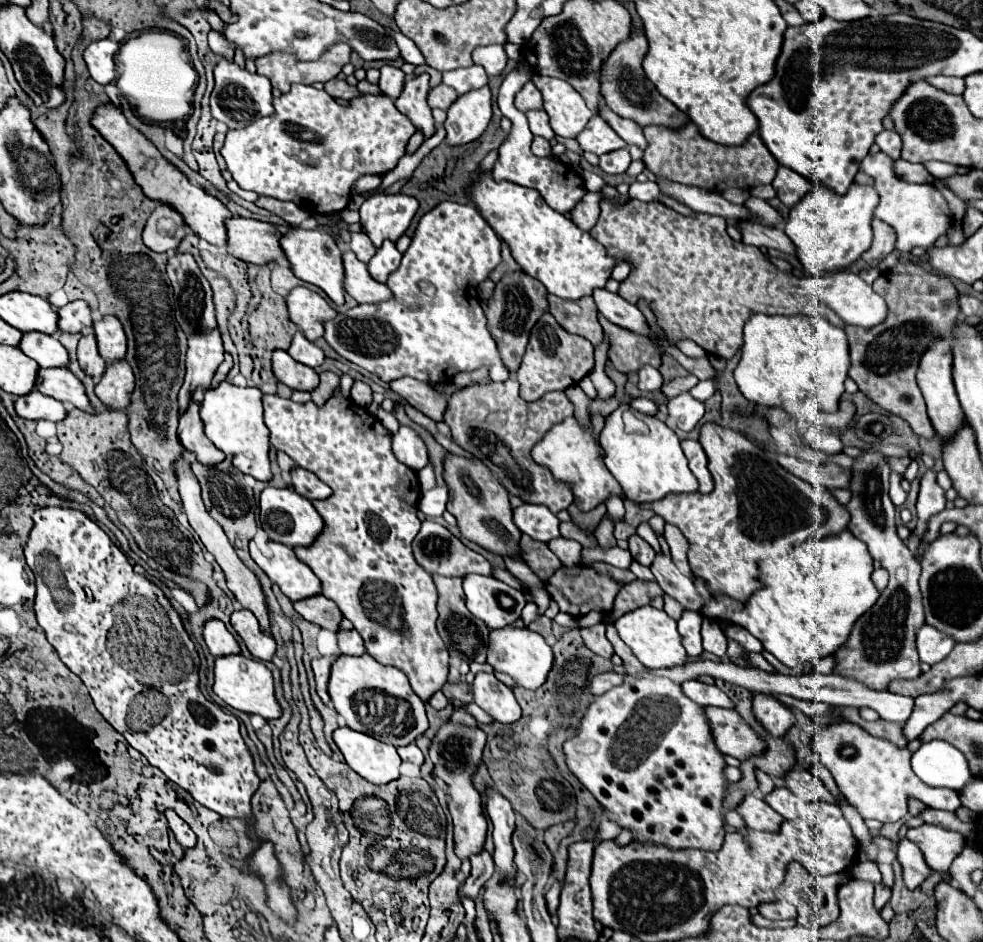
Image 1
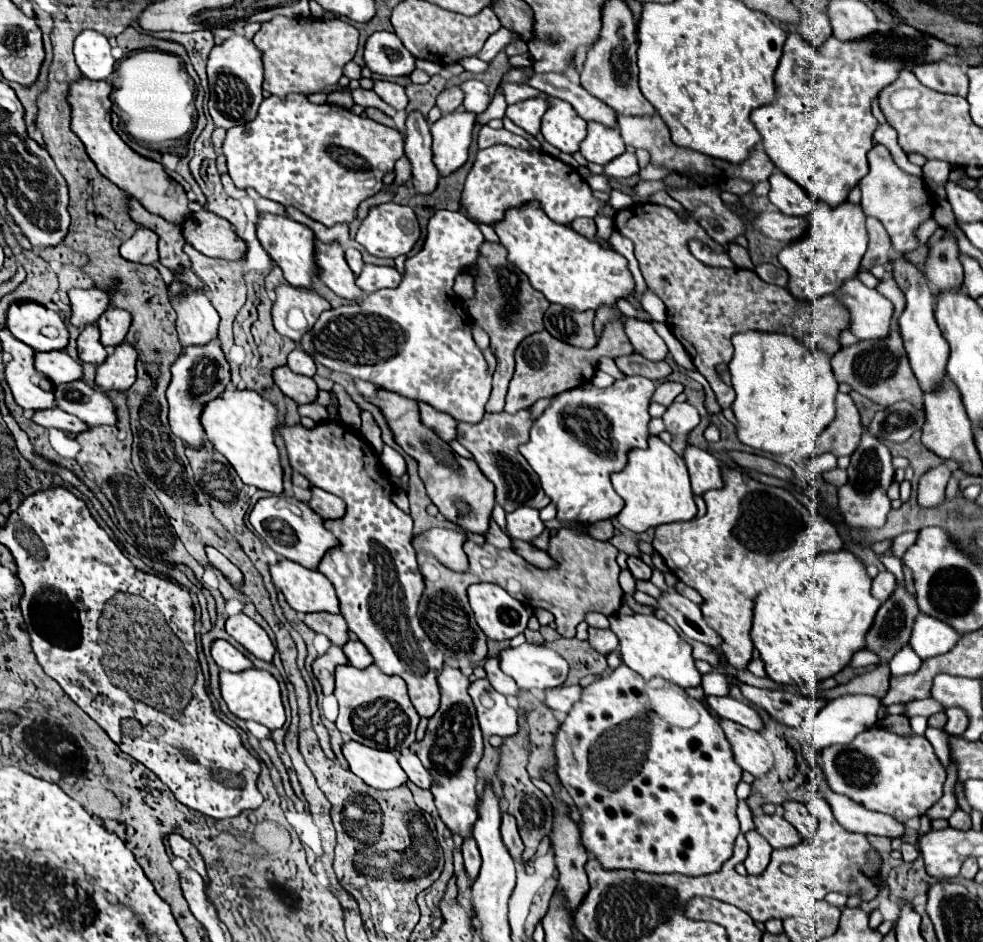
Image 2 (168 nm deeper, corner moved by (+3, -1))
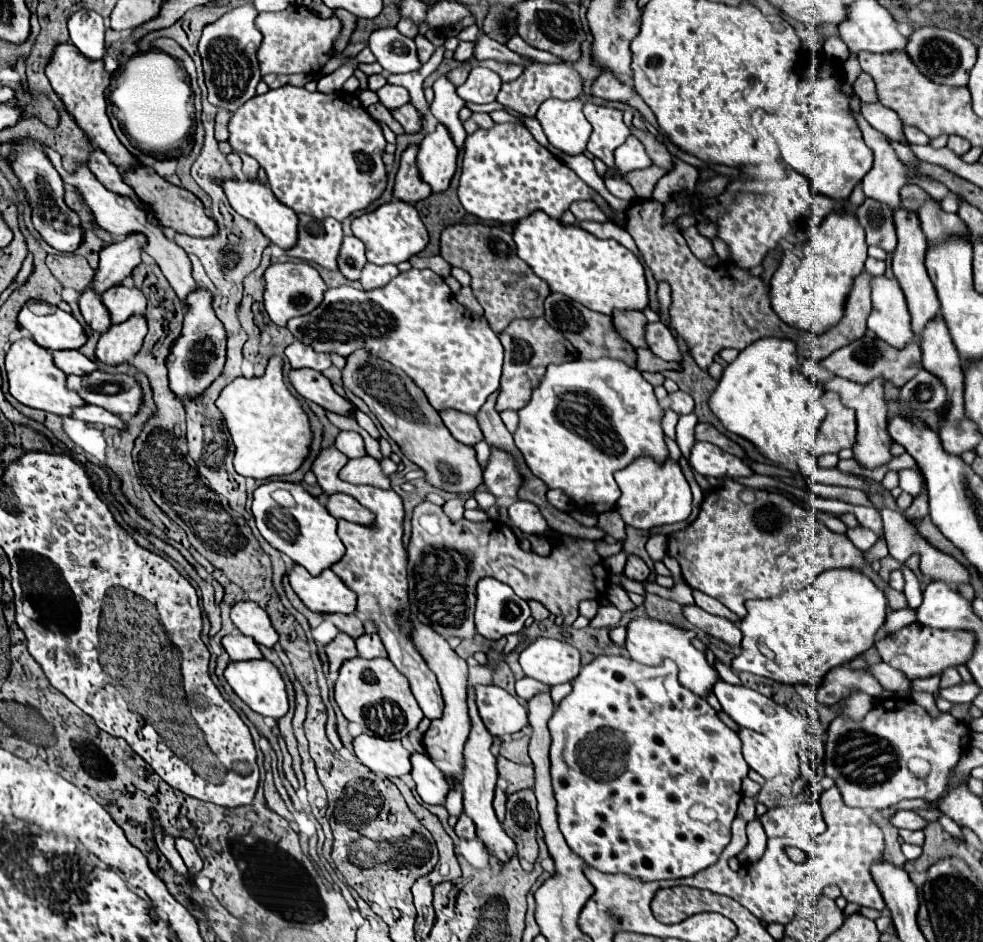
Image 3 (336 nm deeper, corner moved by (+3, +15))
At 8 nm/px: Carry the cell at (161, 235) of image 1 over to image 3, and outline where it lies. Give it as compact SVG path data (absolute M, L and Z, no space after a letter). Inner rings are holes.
M124 236L122 240L100 250L100 264L94 272L90 288L104 294L108 288L122 284L142 262L144 236Z

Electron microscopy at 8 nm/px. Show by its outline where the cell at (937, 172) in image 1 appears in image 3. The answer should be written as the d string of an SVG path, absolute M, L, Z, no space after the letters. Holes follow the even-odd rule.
M904 126L904 134L910 144L928 144L930 142L928 136L924 136L918 128L912 128L912 126Z

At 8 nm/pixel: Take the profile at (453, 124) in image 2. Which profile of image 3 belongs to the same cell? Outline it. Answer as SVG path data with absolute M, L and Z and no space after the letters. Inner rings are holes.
M438 122L436 128L426 134L418 152L418 170L424 182L432 186L432 192L442 192L448 188L456 172L458 146L454 144L448 128Z

